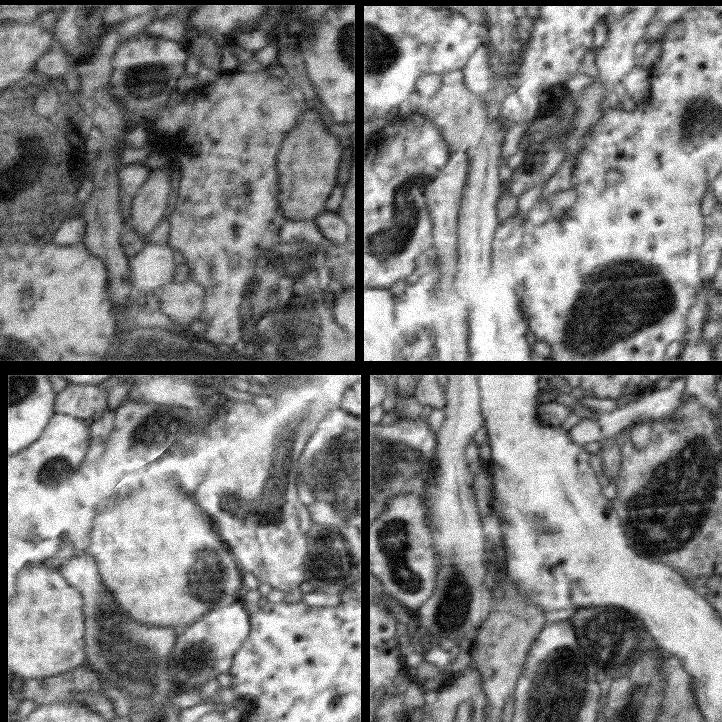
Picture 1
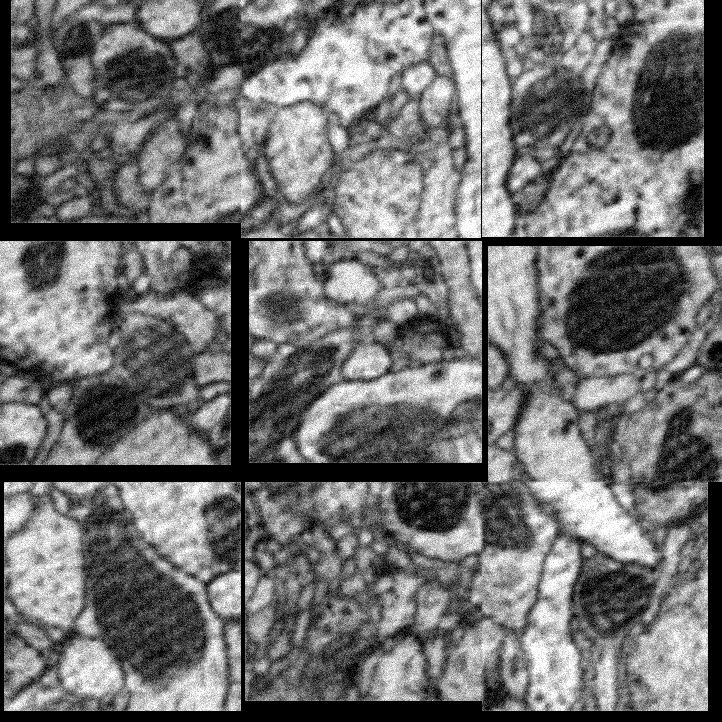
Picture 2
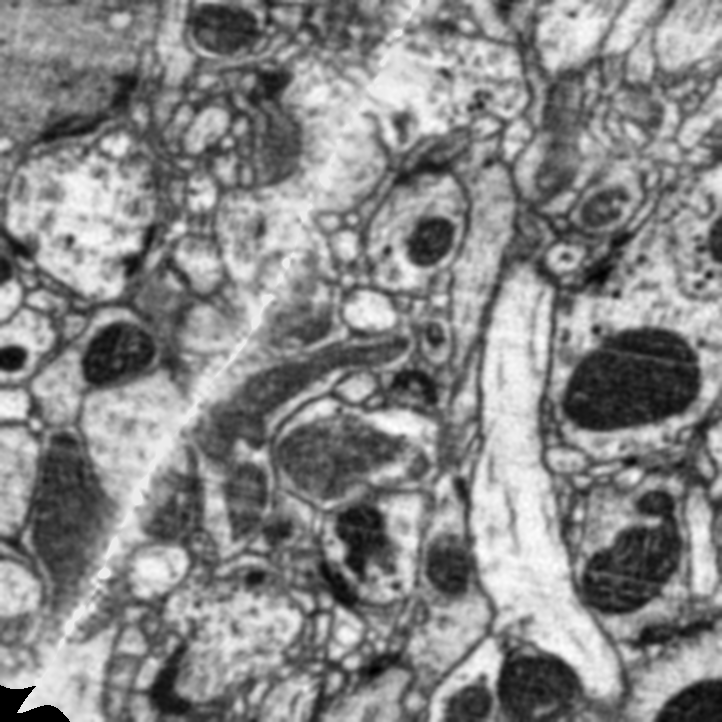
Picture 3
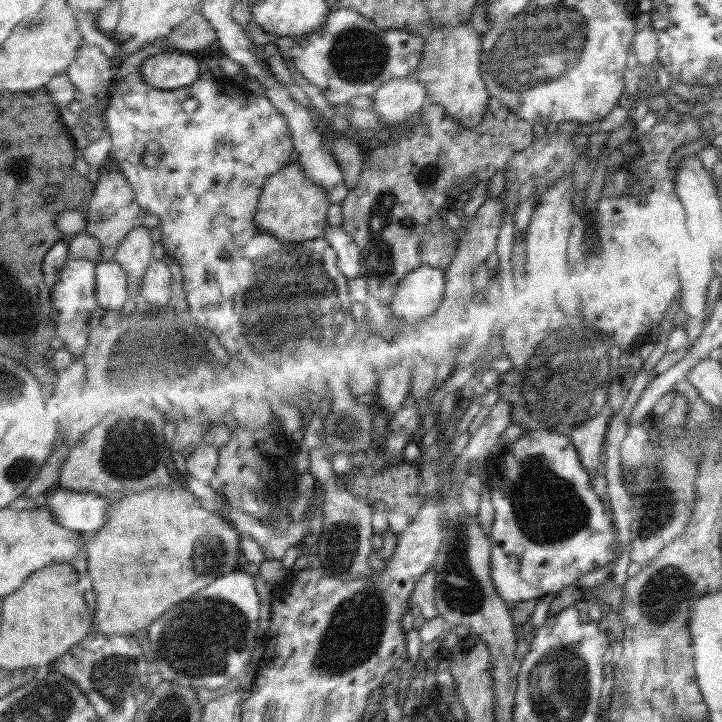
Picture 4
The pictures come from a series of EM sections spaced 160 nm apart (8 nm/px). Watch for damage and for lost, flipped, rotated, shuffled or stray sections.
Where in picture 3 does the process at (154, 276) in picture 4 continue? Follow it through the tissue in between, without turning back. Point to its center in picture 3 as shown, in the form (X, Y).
(197, 259)

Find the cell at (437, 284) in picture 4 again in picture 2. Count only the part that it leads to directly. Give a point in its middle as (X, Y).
(348, 281)

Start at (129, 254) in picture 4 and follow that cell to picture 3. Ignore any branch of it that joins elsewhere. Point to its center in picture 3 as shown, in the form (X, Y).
(210, 123)

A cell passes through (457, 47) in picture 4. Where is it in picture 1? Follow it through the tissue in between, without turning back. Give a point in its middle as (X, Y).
(459, 115)

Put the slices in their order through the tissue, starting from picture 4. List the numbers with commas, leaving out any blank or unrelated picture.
4, 1, 3, 2

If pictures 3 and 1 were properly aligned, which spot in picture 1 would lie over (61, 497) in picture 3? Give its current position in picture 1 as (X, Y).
(100, 617)

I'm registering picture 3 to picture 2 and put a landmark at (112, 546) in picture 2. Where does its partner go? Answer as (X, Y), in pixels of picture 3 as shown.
(67, 466)

